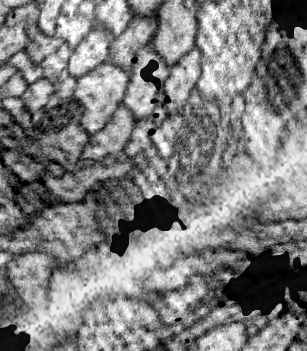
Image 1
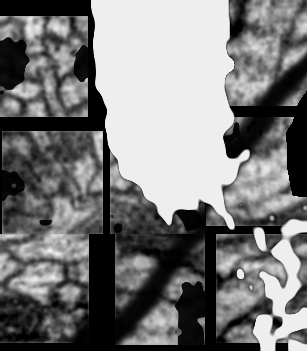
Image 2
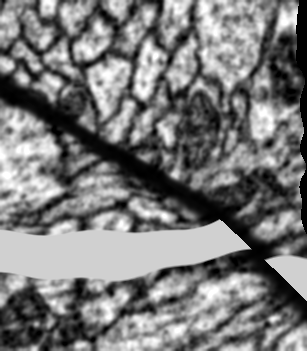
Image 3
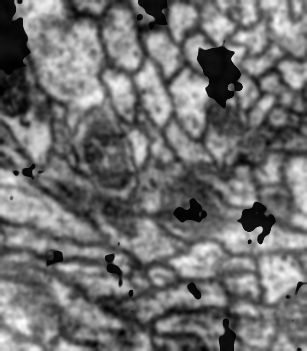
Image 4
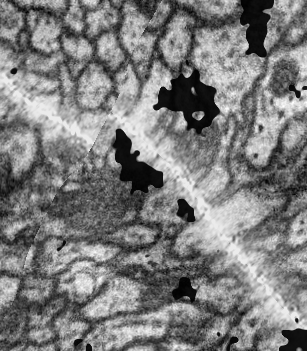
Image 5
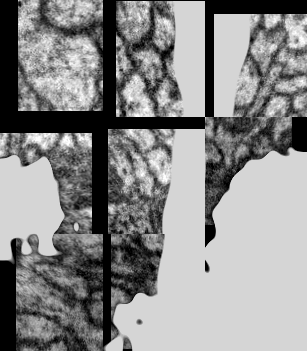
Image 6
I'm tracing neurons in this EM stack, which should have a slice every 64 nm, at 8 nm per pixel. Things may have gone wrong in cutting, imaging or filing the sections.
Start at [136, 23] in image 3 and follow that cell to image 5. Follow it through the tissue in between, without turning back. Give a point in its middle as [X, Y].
[143, 46]

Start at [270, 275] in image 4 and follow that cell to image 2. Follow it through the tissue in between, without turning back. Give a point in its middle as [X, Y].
[40, 280]

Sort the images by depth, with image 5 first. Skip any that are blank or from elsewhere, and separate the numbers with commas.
5, 6, 2, 4, 1, 3

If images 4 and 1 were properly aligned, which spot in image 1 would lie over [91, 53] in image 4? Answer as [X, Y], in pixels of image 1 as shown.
[207, 47]

